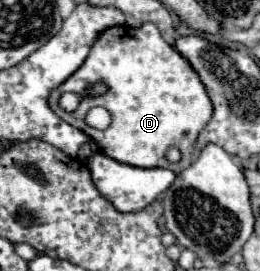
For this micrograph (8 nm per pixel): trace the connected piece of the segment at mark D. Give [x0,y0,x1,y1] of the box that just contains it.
[49,22,213,174]

